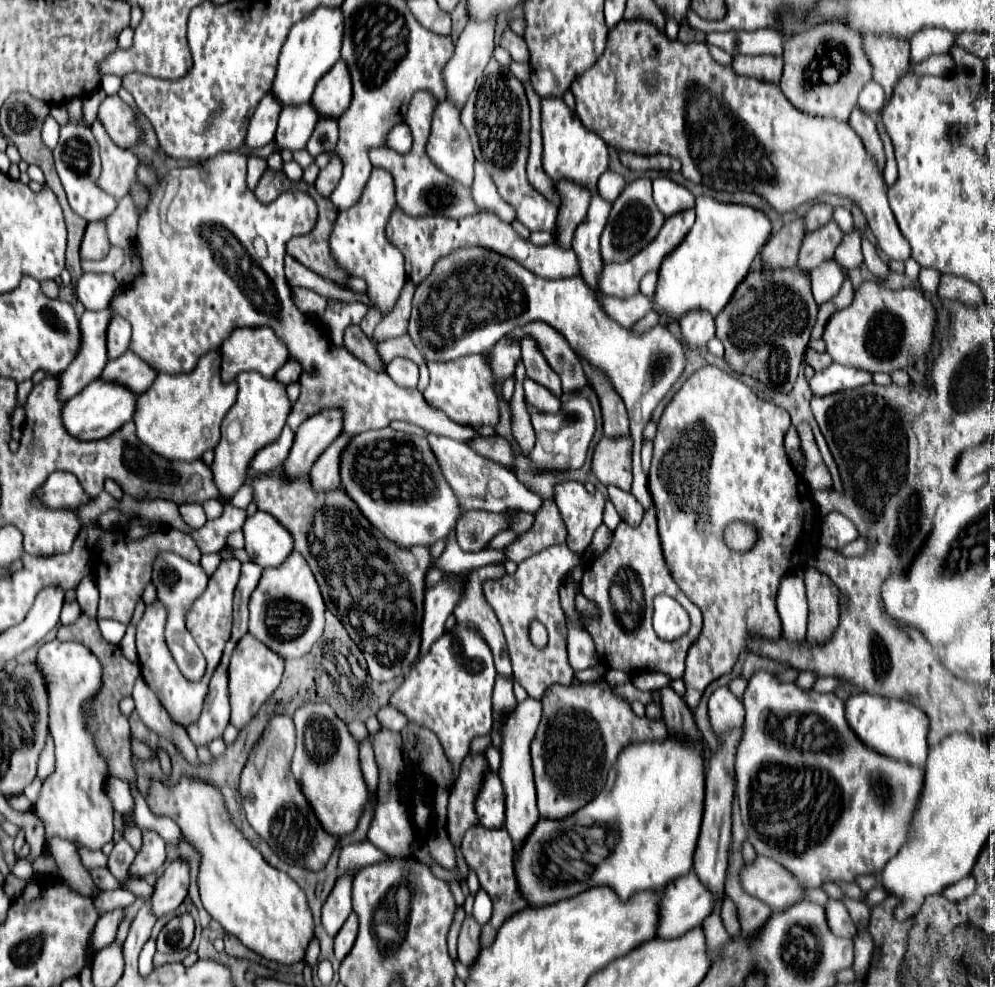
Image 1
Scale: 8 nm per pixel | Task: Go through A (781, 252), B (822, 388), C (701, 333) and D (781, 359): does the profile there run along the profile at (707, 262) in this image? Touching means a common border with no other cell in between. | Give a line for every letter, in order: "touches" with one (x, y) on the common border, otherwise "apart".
A: touches (763, 246)
B: apart
C: touches (697, 308)
D: touches (732, 295)

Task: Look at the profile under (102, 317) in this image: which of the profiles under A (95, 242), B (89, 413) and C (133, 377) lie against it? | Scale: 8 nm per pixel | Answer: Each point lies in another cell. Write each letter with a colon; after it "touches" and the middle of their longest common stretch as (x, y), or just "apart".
A: apart
B: touches (82, 389)
C: touches (103, 369)

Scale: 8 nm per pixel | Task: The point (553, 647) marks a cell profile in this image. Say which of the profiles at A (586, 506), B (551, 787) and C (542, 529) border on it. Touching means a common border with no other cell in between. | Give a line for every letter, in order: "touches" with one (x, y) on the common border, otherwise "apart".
A: touches (572, 549)
B: touches (556, 684)
C: touches (541, 551)

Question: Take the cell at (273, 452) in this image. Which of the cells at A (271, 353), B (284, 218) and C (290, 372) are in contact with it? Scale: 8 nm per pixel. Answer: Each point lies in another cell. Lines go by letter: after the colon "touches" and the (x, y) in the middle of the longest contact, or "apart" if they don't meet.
A: apart
B: touches (290, 428)
C: apart

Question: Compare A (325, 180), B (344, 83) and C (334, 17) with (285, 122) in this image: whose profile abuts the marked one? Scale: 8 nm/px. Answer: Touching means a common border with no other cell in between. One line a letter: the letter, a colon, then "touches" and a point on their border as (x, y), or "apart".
A: apart
B: touches (315, 109)
C: touches (296, 104)

